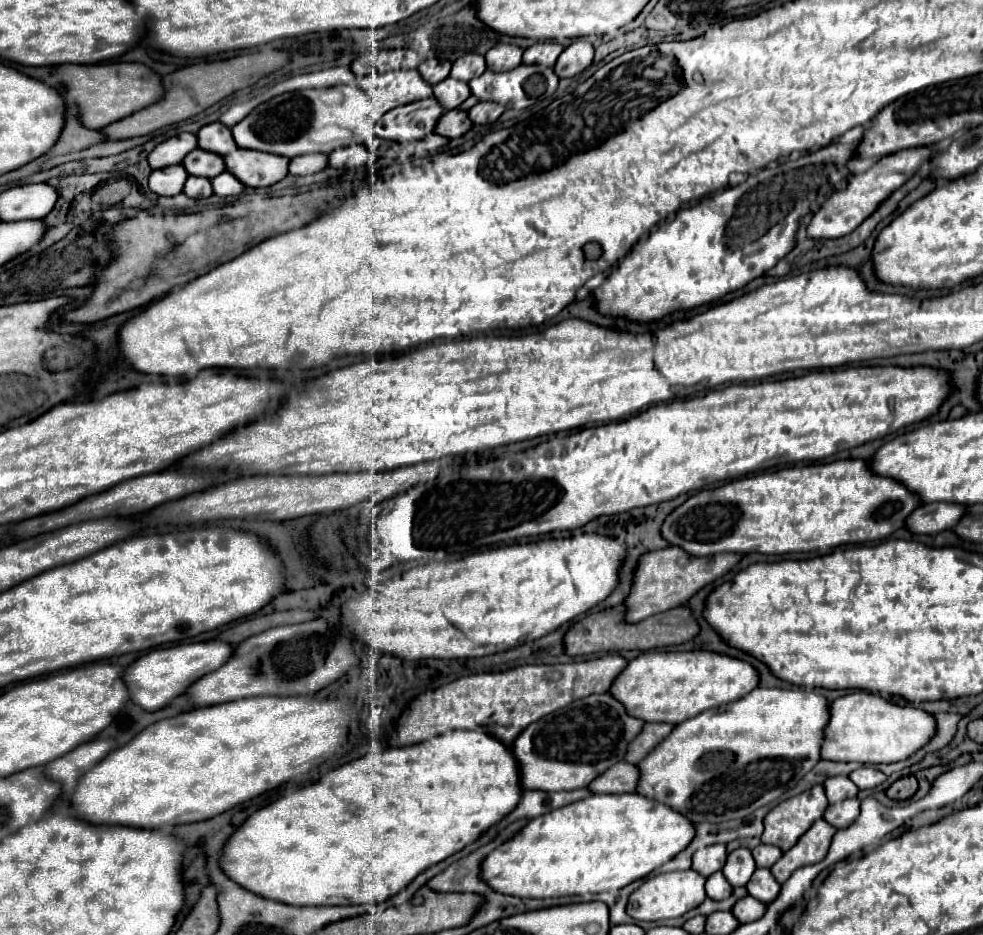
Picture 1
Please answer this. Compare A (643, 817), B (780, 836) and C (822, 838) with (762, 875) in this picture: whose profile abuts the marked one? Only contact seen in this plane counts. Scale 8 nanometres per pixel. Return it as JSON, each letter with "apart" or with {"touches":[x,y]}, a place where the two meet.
{"A":"apart","B":"apart","C":{"touches":[775,877]}}

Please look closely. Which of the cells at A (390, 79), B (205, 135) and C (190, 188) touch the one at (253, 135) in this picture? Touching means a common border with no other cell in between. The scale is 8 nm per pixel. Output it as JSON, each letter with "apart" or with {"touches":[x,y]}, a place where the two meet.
{"A":{"touches":[364,91]},"B":{"touches":[233,138]},"C":"apart"}

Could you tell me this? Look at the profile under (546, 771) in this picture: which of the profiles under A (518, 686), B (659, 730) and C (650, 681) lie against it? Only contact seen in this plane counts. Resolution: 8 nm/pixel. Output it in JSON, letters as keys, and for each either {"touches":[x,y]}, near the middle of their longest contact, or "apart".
{"A":{"touches":[557,710]},"B":{"touches":[633,740]},"C":{"touches":[625,707]}}

